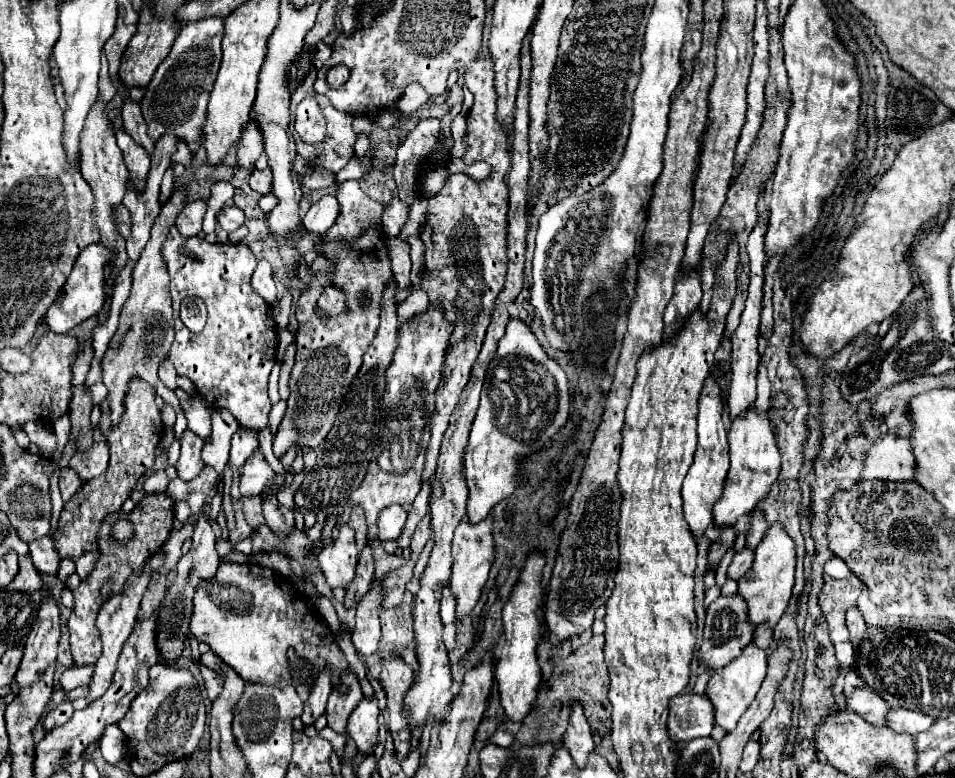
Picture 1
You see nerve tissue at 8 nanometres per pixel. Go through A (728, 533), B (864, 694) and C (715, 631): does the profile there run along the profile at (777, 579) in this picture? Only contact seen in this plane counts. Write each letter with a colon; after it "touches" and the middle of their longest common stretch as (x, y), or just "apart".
A: apart
B: apart
C: touches (747, 608)

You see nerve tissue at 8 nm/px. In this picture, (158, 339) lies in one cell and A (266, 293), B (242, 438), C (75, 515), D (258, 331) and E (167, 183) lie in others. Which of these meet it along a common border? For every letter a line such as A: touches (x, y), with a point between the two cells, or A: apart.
A: apart
B: apart
C: touches (125, 402)
D: touches (169, 290)
E: touches (169, 196)

